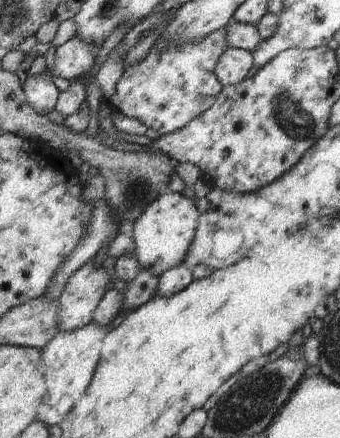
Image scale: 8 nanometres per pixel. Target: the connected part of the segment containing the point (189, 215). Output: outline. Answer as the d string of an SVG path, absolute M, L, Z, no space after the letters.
M162 193L144 210L144 213L129 228L129 234L135 243L135 256L144 270L152 272L160 277L166 270L185 265L185 259L189 255L190 244L196 237L199 213L194 203L188 196L182 193Z

